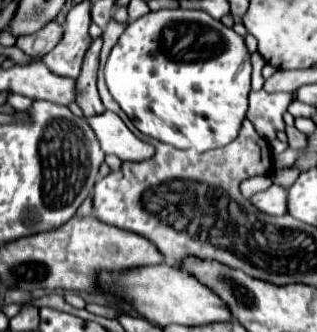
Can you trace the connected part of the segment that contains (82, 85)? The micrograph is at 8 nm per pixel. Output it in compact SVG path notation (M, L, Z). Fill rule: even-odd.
M101 37L95 39L85 55L81 75L77 77L77 105L83 109L83 115L89 119L93 115L101 115L105 111L99 91L97 91L97 69L99 69L99 51L101 51Z

